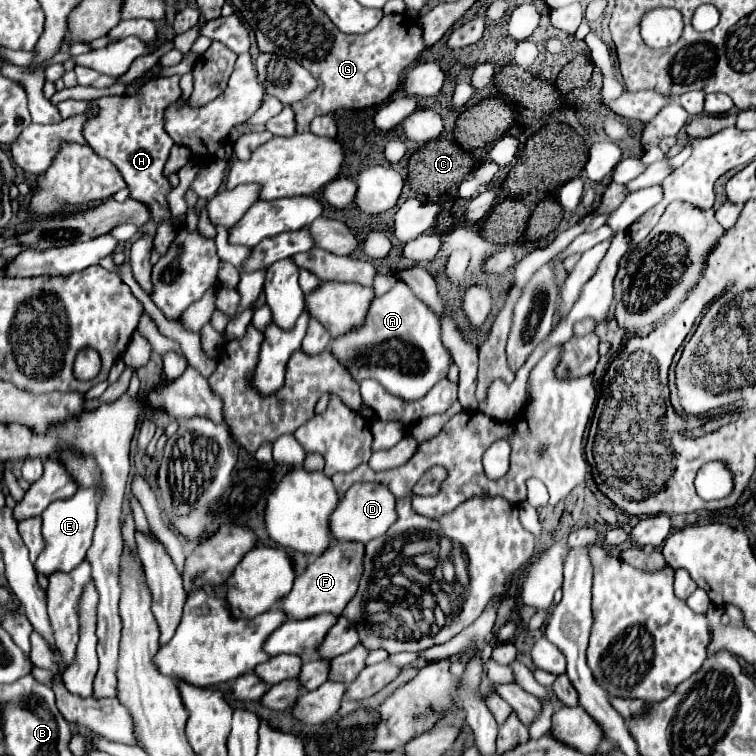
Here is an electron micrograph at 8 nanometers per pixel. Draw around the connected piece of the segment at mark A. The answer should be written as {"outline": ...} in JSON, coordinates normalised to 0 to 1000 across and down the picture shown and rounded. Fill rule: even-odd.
{"outline":[[[534,373],[503,394],[495,394],[479,434],[466,437],[439,455],[442,471],[471,503],[495,500],[516,521],[534,529],[556,529],[593,493],[595,468],[582,450],[582,426]]]}

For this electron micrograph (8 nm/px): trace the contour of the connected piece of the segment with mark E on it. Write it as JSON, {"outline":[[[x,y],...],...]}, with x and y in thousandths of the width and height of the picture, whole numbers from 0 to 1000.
{"outline":[[[108,646],[90,661],[77,661],[63,669],[56,680],[56,709],[61,714],[61,725],[48,741],[48,757],[66,762],[74,754],[93,757],[101,751],[111,738],[116,725],[122,722],[122,706],[127,698],[127,675],[130,675],[130,651],[127,646]]]}

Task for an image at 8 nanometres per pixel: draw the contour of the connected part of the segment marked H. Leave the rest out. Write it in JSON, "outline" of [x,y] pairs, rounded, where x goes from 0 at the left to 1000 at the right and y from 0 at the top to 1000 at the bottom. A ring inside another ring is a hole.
{"outline":[[[238,101],[206,103],[206,106],[193,108],[180,124],[135,127],[127,132],[85,132],[74,140],[82,156],[114,151],[119,143],[127,143],[127,151],[122,151],[114,159],[114,188],[132,209],[146,212],[159,225],[159,230],[164,233],[164,241],[169,243],[172,259],[177,265],[206,272],[198,278],[201,278],[201,291],[214,294],[204,315],[204,325],[212,336],[220,333],[222,323],[233,312],[230,299],[222,296],[225,283],[222,283],[222,270],[220,270],[220,257],[228,249],[214,230],[217,217],[222,212],[222,201],[228,196],[228,183],[217,175],[214,153],[217,153],[217,146],[241,124],[235,106]]]}

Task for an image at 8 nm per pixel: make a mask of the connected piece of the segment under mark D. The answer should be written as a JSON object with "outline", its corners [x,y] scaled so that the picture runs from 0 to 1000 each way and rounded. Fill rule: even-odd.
{"outline":[[[468,640],[450,661],[447,672],[442,675],[439,685],[437,685],[437,698],[439,698],[439,709],[447,717],[479,717],[487,720],[489,714],[505,709],[521,690],[524,690],[524,659],[519,656],[519,651],[513,651],[513,646],[508,646],[508,640]]]}

